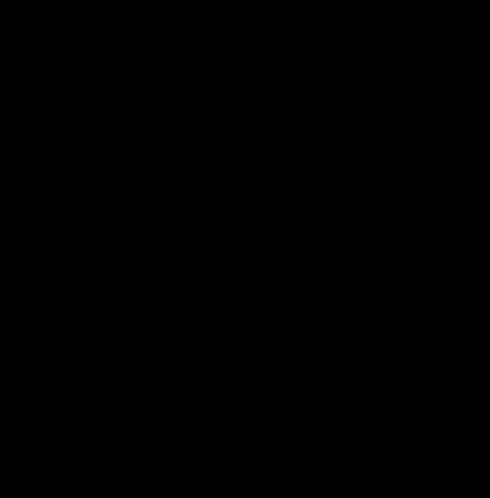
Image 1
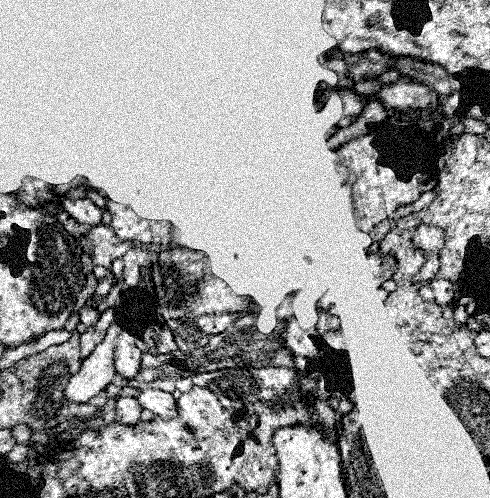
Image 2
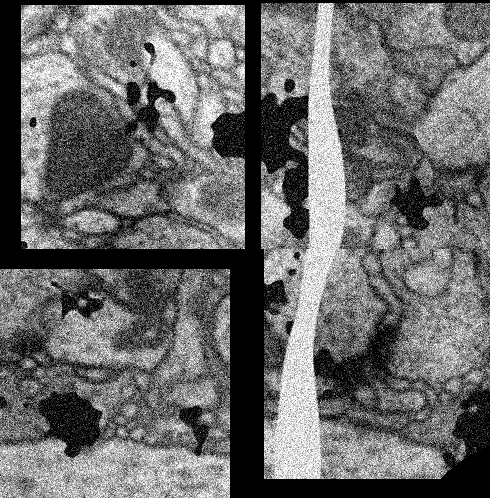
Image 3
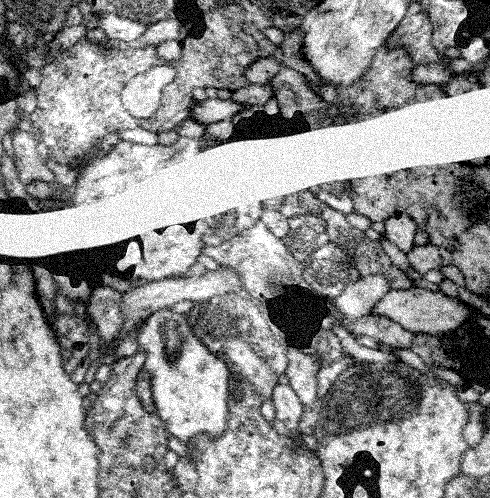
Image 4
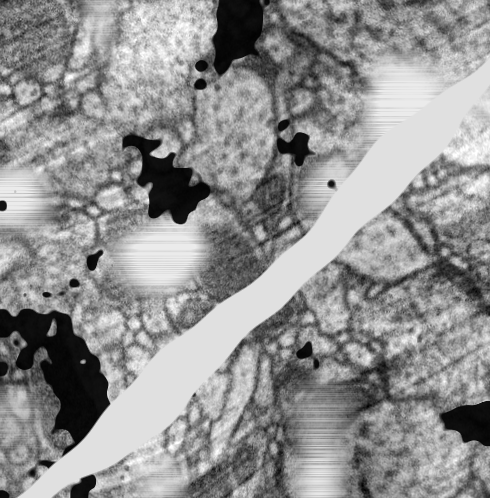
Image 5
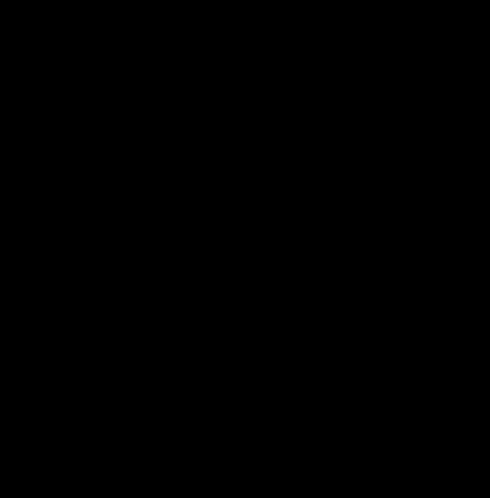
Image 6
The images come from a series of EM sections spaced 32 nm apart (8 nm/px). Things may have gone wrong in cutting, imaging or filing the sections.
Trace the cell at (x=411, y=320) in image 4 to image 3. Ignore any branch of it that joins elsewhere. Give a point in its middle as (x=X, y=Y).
(x=170, y=72)

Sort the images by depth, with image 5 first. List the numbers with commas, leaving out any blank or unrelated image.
5, 2, 3, 4

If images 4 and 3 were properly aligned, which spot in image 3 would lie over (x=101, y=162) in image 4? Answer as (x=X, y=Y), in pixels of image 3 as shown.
(x=371, y=330)

